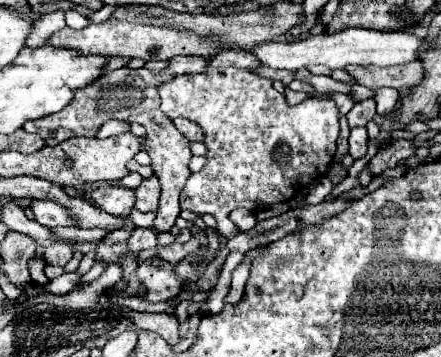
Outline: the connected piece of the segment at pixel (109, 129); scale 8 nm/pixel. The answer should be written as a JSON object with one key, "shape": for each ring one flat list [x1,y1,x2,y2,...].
{"shape":[[110,120,106,122,100,132,96,134,98,138,108,138,108,136,114,136,114,134,122,134,122,132,128,132,130,130,130,124,128,122,120,122,120,120]]}

